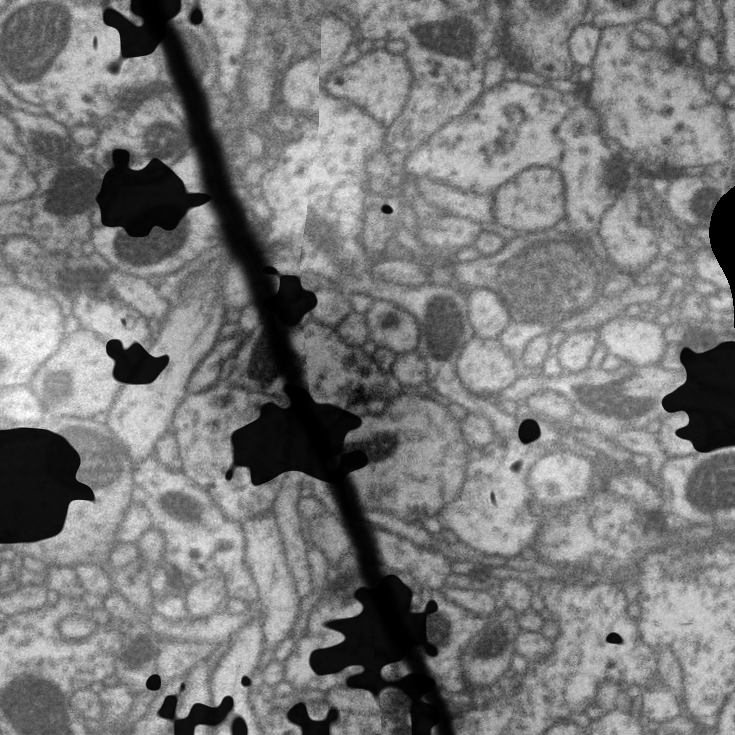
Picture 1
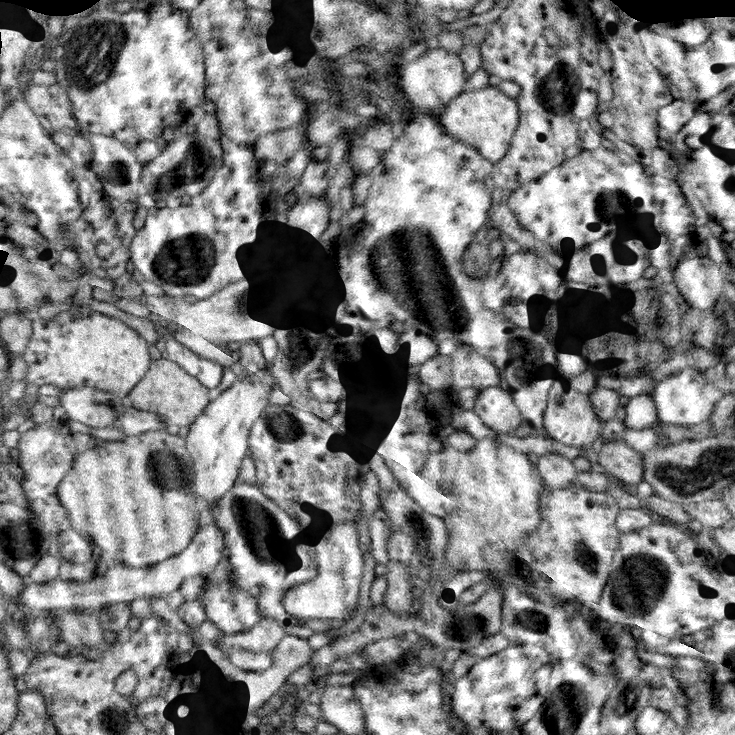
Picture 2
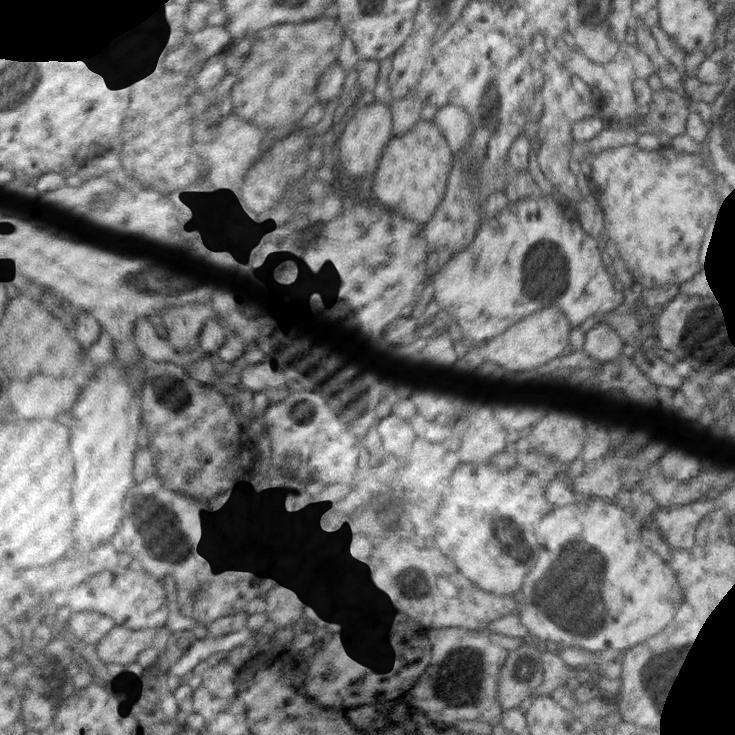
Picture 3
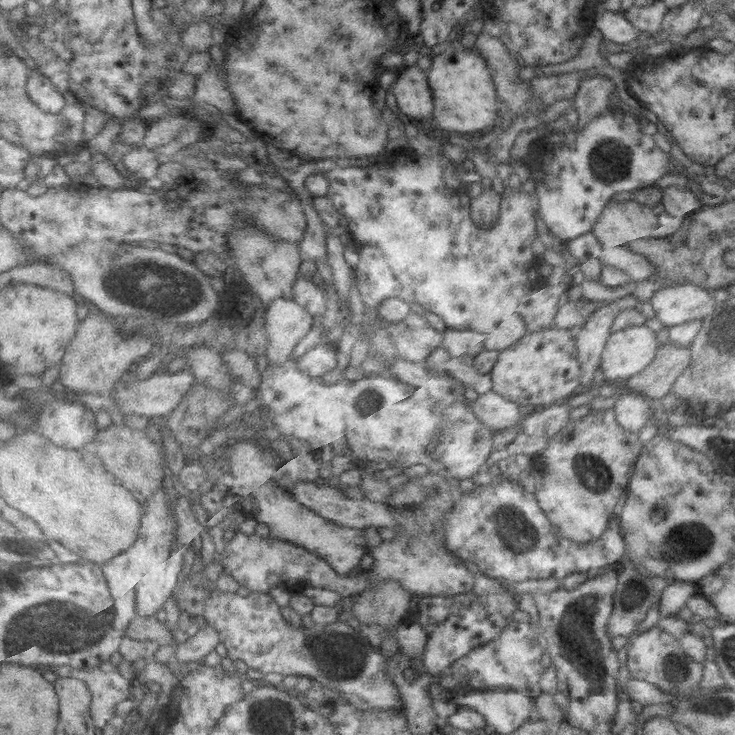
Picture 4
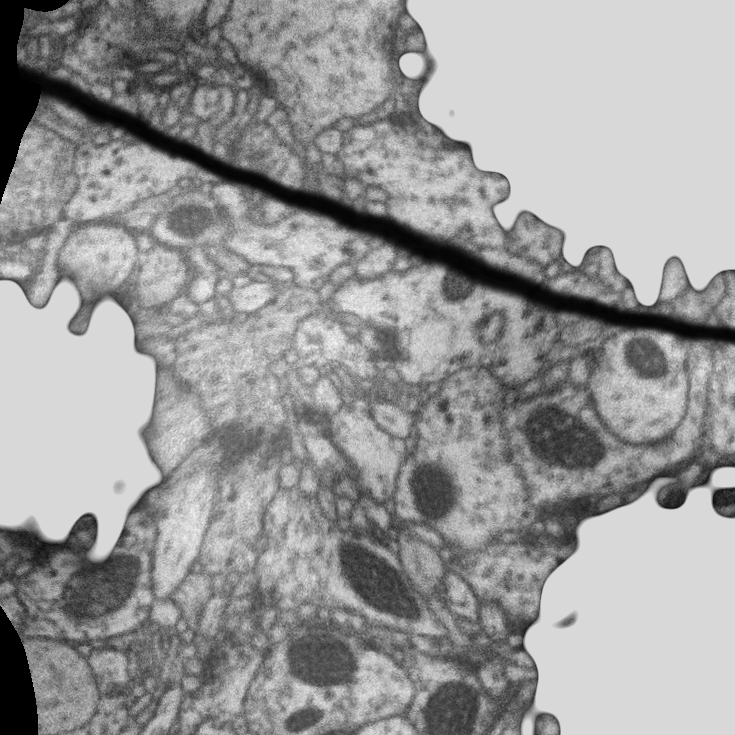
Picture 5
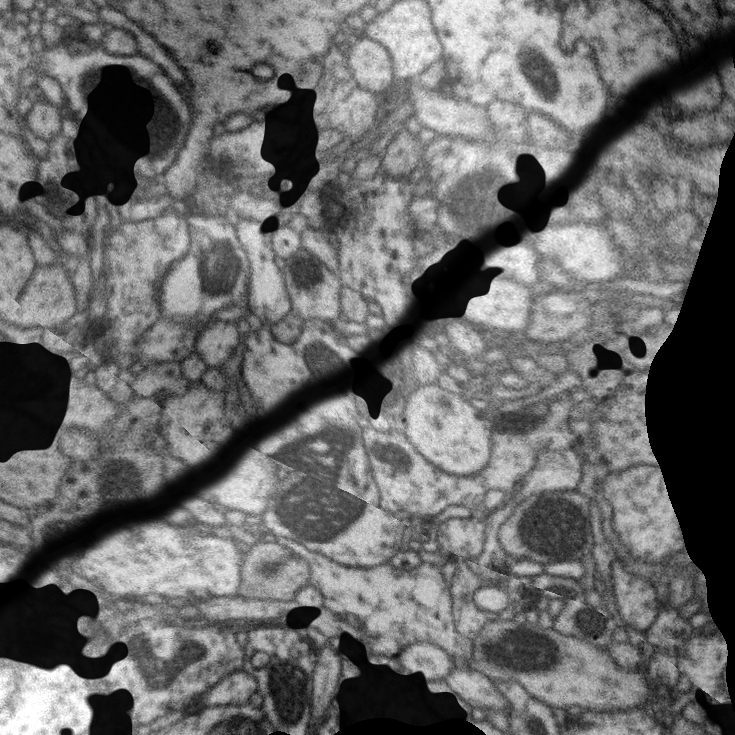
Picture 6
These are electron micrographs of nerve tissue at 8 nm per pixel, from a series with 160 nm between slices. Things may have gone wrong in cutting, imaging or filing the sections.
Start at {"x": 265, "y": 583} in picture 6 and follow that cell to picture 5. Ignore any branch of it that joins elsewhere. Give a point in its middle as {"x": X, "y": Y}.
{"x": 424, "y": 565}

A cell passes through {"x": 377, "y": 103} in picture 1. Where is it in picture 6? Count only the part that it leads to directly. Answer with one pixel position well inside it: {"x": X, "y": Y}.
{"x": 407, "y": 30}

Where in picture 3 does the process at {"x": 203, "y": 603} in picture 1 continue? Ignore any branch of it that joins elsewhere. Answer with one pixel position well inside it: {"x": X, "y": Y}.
{"x": 120, "y": 646}

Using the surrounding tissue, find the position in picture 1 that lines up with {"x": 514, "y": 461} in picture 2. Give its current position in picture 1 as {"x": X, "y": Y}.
{"x": 430, "y": 418}

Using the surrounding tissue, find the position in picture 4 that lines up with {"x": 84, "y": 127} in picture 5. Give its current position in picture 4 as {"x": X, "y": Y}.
{"x": 15, "y": 176}

